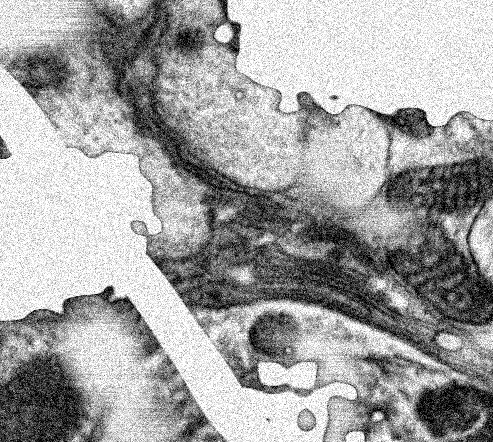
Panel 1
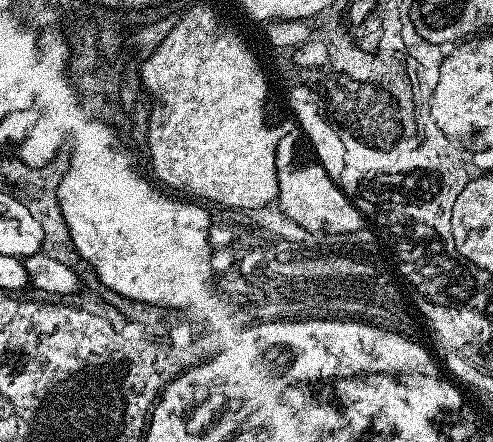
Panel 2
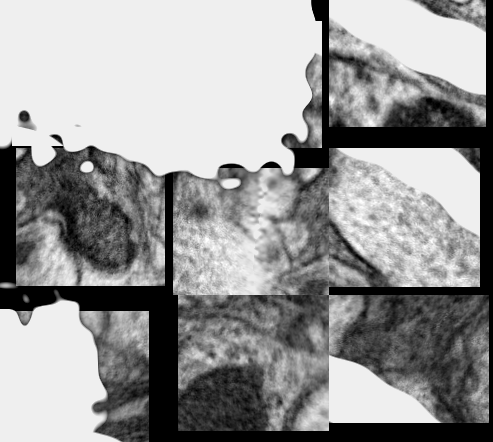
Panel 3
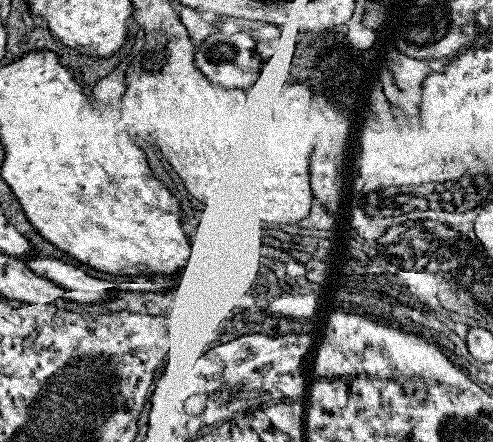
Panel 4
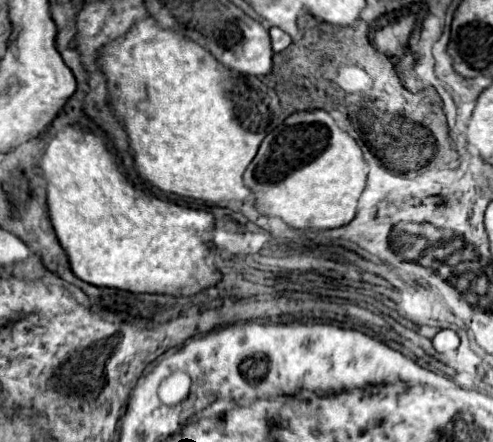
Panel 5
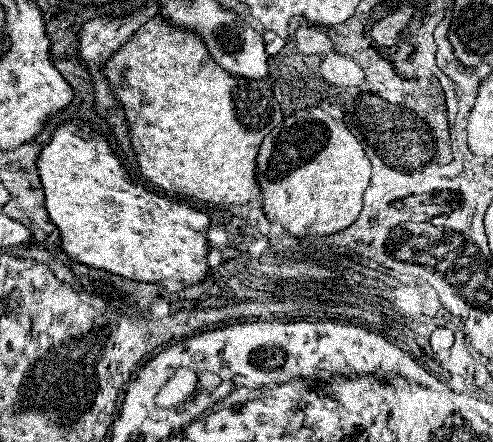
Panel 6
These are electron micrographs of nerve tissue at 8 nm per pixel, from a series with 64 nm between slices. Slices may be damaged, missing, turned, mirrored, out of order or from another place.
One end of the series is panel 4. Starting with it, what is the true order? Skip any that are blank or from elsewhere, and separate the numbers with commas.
4, 1, 3, 2, 6, 5

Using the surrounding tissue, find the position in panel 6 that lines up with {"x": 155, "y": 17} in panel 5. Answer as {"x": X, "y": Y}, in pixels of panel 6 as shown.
{"x": 154, "y": 22}

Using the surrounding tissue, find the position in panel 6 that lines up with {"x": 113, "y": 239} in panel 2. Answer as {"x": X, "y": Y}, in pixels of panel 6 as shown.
{"x": 83, "y": 209}

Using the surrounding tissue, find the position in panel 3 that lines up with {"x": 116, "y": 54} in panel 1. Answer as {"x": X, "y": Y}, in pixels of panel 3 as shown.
{"x": 452, "y": 330}

